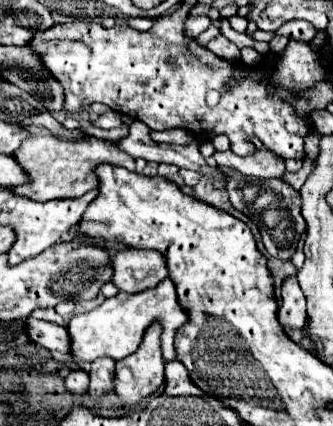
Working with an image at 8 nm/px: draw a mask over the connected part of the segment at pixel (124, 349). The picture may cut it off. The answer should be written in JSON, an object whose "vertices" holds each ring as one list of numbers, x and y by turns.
{"vertices":[[172,279,160,281,156,287,140,291,140,293,118,293,98,307,94,307,88,313,74,315,68,323,68,335,70,335,70,359,58,361,58,359,46,359,42,363,24,363,28,369,36,373,60,373,64,369,78,369,80,363,92,363,98,357,110,357,114,361,120,361,134,353,142,341,142,335,146,327,154,321,162,323,162,355,164,361,174,361,174,335,176,331,186,323,186,313,178,305,176,289]]}

